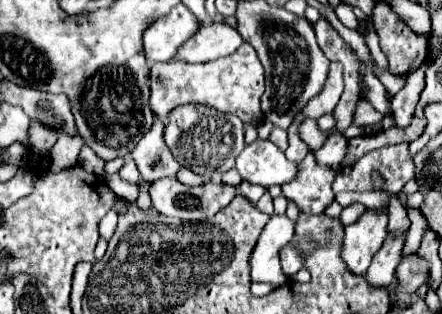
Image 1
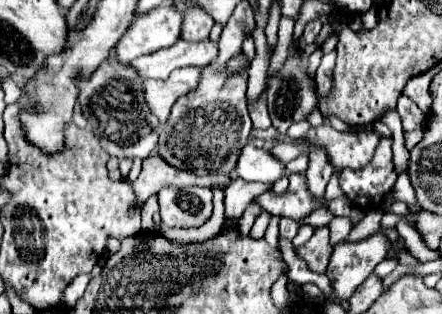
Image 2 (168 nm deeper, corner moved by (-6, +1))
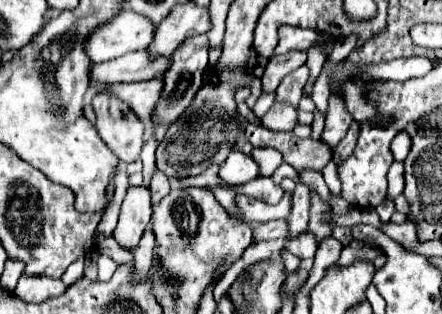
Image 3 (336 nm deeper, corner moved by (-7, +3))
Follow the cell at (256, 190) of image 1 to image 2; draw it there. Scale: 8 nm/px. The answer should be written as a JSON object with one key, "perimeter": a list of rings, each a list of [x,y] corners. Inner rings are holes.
{"perimeter":[[[250,205],[250,207],[246,209],[246,213],[240,217],[238,227],[236,227],[238,237],[246,237],[246,235],[250,233],[250,229],[252,229],[252,225],[254,225],[254,215],[260,215],[258,205]]]}

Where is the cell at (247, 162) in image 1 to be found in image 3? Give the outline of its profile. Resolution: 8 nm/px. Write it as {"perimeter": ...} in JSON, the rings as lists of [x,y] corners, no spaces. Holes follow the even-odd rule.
{"perimeter":[[[235,149],[227,157],[227,161],[221,165],[219,175],[229,187],[235,187],[235,185],[241,185],[241,183],[257,179],[259,177],[259,165],[255,163],[253,155]]]}

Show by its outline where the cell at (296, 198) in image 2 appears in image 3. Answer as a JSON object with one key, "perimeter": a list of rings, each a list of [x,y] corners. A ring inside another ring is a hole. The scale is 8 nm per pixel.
{"perimeter":[[[291,191],[283,195],[283,199],[277,205],[269,205],[245,195],[235,197],[239,209],[241,209],[241,221],[245,223],[267,223],[271,219],[287,219],[291,213]]]}

